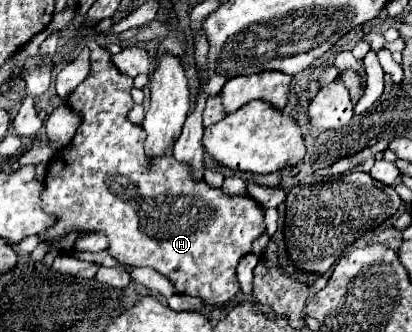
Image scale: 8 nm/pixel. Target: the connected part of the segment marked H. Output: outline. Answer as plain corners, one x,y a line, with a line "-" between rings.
88,40
92,52
92,70
88,78
78,84
70,94
70,108
82,114
82,124
74,140
58,150
48,162
46,188
42,192
42,208
48,214
56,214
58,222
40,234
40,238
52,240
68,234
70,230
102,232
108,236
108,252
120,262
130,266
150,266
174,284
176,294
188,294
202,300
206,306
222,306
240,290
236,278
238,260
252,252
252,242
266,232
264,212
254,198
248,196
224,196
220,188
208,186
204,180
192,176
188,164
178,162
174,156
150,160
144,154
144,128
128,122
126,114
134,106
130,96
132,78
122,76
110,62
110,54

